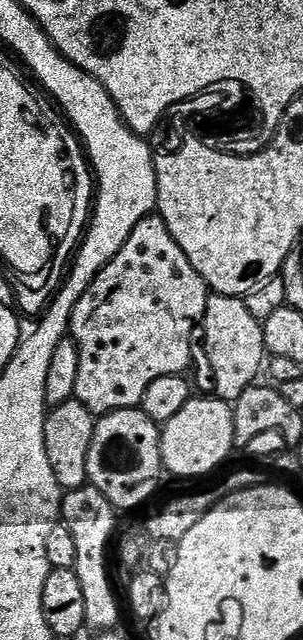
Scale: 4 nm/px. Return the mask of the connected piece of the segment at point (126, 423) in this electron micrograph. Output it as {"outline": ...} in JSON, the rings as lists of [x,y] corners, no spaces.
{"outline":[[[125,408],[119,412],[107,412],[94,425],[92,450],[88,450],[88,481],[115,509],[138,508],[158,488],[158,479],[164,476],[162,467],[162,438],[159,425],[147,418],[138,408]]]}

